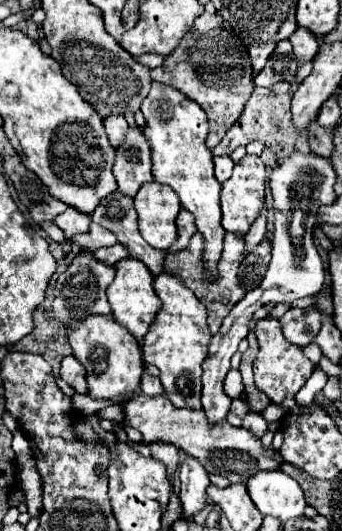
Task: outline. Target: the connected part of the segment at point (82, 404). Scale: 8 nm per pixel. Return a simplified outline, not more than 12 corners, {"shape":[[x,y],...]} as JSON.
{"shape":[[74,394],[74,410],[82,416],[114,404],[114,400],[94,400],[88,394]]}

